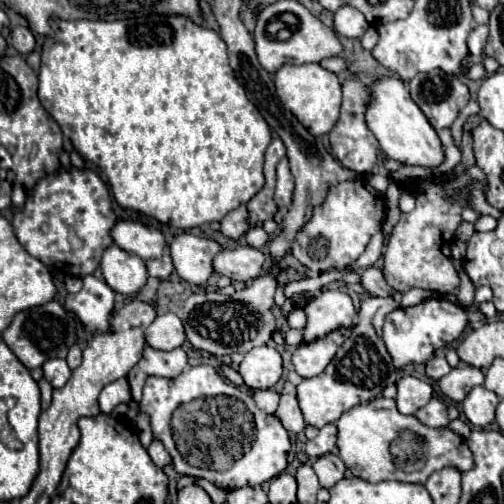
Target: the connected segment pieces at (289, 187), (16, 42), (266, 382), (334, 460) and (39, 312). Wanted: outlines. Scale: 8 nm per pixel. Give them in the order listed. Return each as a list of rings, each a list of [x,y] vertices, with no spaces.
[[[282,158],[278,168],[276,168],[276,194],[274,194],[274,202],[278,208],[290,208],[290,200],[292,200],[292,192],[294,192],[294,178],[290,174],[288,168],[288,158]]]
[[[16,26],[12,30],[12,46],[20,52],[20,54],[30,54],[36,46],[36,40],[30,32],[30,28],[24,28],[24,26]]]
[[[260,346],[244,356],[238,372],[252,390],[268,390],[282,378],[282,358],[276,348]]]
[[[324,454],[324,456],[316,458],[312,462],[312,468],[318,474],[322,488],[332,488],[336,482],[340,482],[344,478],[344,472],[346,472],[342,458],[336,454]]]
[[[52,300],[48,304],[16,314],[8,330],[4,330],[2,338],[4,342],[8,338],[8,348],[18,356],[18,360],[28,370],[34,370],[42,366],[48,358],[66,358],[68,350],[74,344],[78,344],[78,328],[80,328],[80,320],[70,310],[66,310],[60,302]]]

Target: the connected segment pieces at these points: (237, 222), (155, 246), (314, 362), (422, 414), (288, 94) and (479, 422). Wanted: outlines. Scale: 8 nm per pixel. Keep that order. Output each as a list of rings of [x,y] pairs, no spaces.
[[[244,204],[232,210],[230,214],[226,214],[226,218],[220,222],[220,232],[232,240],[238,240],[242,234],[248,232],[248,228],[250,228],[250,220],[248,220],[248,210]]]
[[[118,220],[110,232],[116,246],[138,254],[144,260],[158,258],[166,250],[166,238],[160,230],[134,220]]]
[[[340,328],[340,330],[334,330],[332,334],[326,334],[324,338],[318,338],[316,342],[300,344],[292,354],[292,364],[296,372],[302,378],[322,374],[328,362],[334,358],[340,344],[350,336],[352,336],[352,328]]]
[[[432,398],[424,408],[420,408],[418,412],[416,412],[416,418],[422,422],[422,424],[426,424],[426,426],[430,426],[430,428],[444,428],[444,426],[448,426],[448,410],[446,410],[446,404],[444,402],[440,402],[440,400],[436,400],[436,398]]]
[[[284,64],[274,78],[276,94],[284,102],[284,108],[288,108],[298,122],[314,136],[328,134],[332,126],[338,122],[340,106],[342,106],[342,88],[340,80],[334,72],[322,68],[320,64]]]
[[[476,386],[462,402],[462,412],[474,426],[486,426],[494,422],[496,406],[498,406],[498,396],[486,390],[484,386]]]

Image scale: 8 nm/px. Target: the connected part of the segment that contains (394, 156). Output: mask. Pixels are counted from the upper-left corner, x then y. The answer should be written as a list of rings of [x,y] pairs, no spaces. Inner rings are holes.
[[[380,78],[372,86],[372,96],[366,112],[366,122],[372,134],[378,138],[384,154],[390,160],[402,164],[418,164],[424,168],[438,168],[444,162],[444,148],[436,130],[430,126],[428,118],[424,118],[422,110],[412,102],[408,88],[402,80],[396,78]]]

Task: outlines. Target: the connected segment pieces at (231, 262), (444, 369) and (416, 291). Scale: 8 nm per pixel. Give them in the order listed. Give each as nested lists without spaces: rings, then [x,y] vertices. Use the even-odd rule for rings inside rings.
[[[244,246],[234,250],[222,250],[212,260],[214,276],[228,276],[230,280],[252,280],[264,270],[264,254],[256,248]]]
[[[434,356],[426,362],[426,374],[432,378],[432,380],[440,380],[442,376],[446,376],[450,372],[450,366],[446,362],[444,356]]]
[[[412,288],[412,290],[408,290],[408,292],[404,294],[400,306],[402,306],[402,308],[416,306],[416,304],[428,300],[428,298],[434,298],[434,296],[442,296],[442,294],[440,294],[440,292],[430,292],[430,290],[424,290],[424,288]]]

